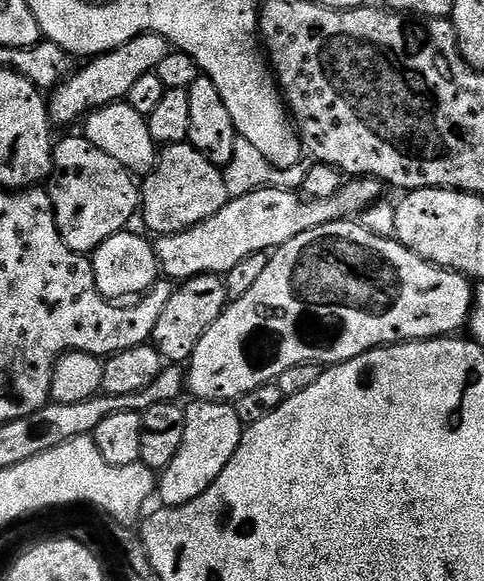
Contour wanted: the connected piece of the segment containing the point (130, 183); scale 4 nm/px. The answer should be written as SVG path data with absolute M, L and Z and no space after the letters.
M85 135L56 140L53 145L53 168L45 185L51 197L55 222L61 239L75 253L90 255L105 239L124 232L131 216L141 209L141 189L136 178L105 155L101 147L93 147Z

